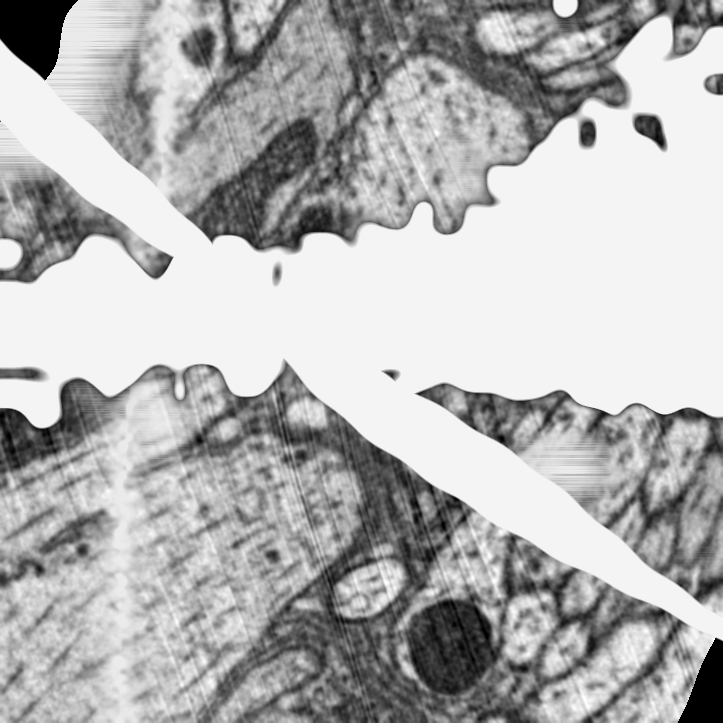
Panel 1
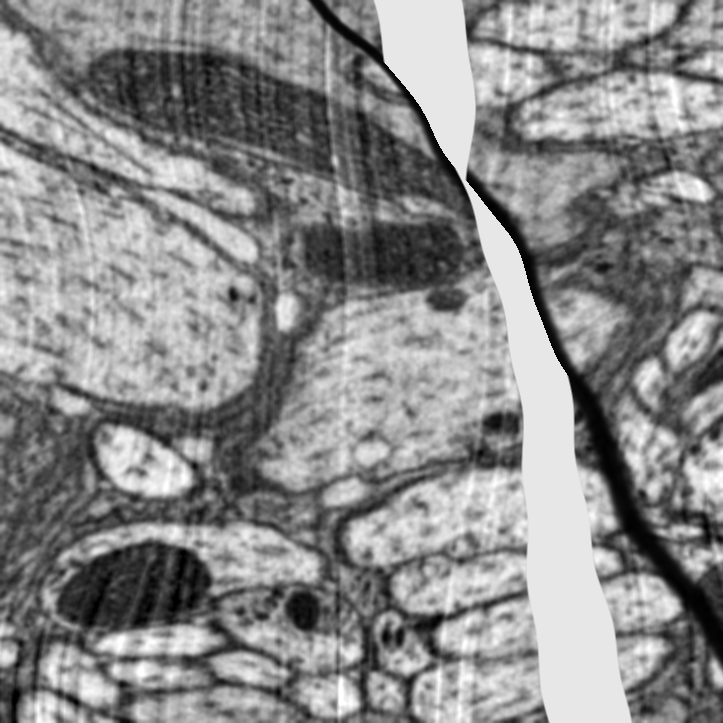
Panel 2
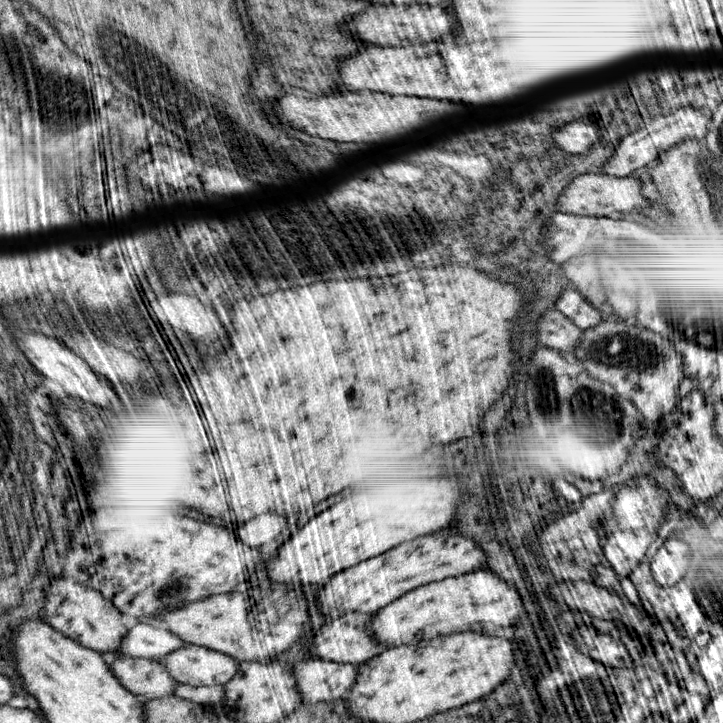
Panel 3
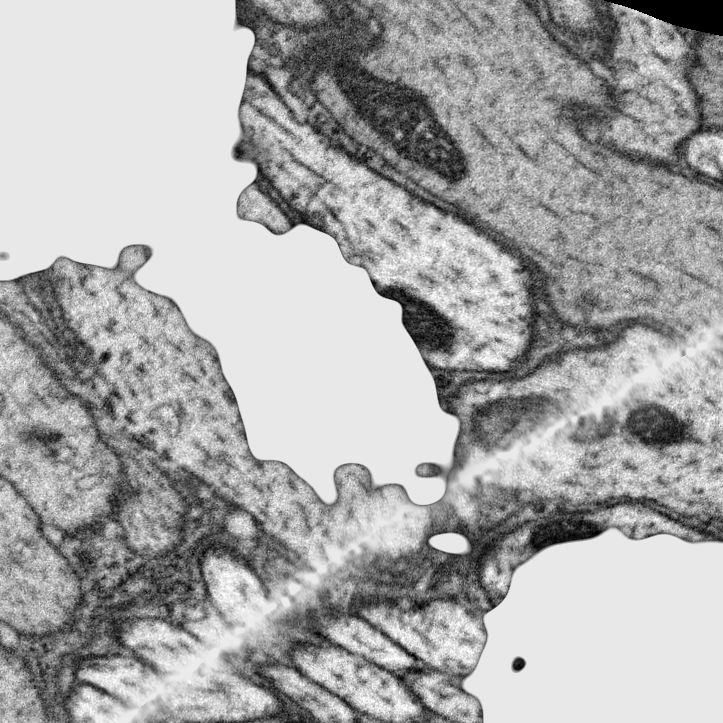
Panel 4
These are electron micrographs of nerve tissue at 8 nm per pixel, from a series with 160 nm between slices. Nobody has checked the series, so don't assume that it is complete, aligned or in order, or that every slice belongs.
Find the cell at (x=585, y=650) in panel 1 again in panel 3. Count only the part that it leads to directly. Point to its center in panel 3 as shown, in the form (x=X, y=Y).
(x=147, y=679)

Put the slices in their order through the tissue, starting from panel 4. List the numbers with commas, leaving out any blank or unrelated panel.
4, 1, 2, 3

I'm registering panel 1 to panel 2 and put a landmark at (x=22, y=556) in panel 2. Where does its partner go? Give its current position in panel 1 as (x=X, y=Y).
(x=381, y=710)

